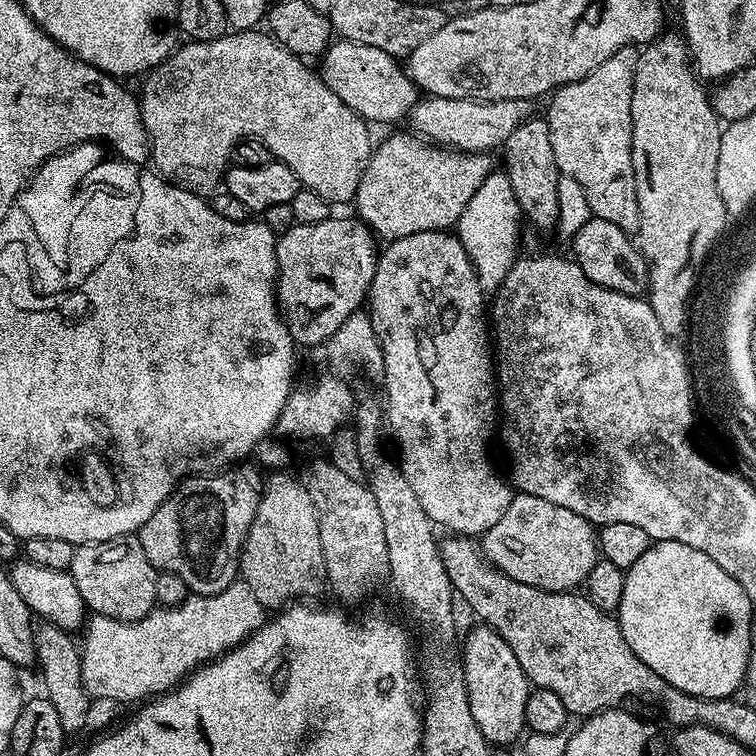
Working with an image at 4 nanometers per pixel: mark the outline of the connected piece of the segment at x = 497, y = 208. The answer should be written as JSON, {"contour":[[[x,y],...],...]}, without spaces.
{"contour":[[[494,170],[486,178],[486,182],[478,186],[474,198],[466,202],[462,210],[462,218],[454,229],[466,254],[472,259],[476,276],[485,289],[499,288],[506,274],[512,269],[512,265],[516,263],[518,259],[516,247],[520,244],[520,220],[522,224],[522,213],[514,198],[514,190],[510,186],[507,171]]]}

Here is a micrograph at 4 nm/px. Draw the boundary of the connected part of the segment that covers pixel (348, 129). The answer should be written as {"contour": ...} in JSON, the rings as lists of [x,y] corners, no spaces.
{"contour":[[[236,30],[231,34],[219,36],[217,40],[184,42],[184,45],[181,48],[179,45],[163,64],[147,73],[145,80],[148,81],[144,84],[144,93],[139,93],[138,103],[140,117],[146,126],[146,134],[148,135],[151,167],[171,184],[176,184],[188,192],[208,194],[213,191],[212,184],[219,185],[221,183],[230,164],[230,153],[238,141],[251,138],[261,140],[271,150],[273,157],[279,163],[290,166],[290,170],[294,170],[294,174],[300,179],[303,187],[314,190],[314,194],[322,194],[322,198],[326,198],[329,204],[339,206],[339,204],[346,203],[347,200],[348,203],[355,201],[358,182],[362,182],[362,174],[370,162],[374,147],[374,139],[372,140],[371,134],[368,133],[369,121],[362,119],[354,110],[350,110],[350,106],[346,106],[346,102],[342,102],[342,98],[338,98],[338,94],[334,94],[334,90],[330,90],[330,86],[326,86],[323,76],[317,74],[313,69],[312,73],[304,65],[307,63],[301,57],[295,56],[290,50],[286,50],[278,41],[272,39],[271,35],[261,32],[260,30]]]}

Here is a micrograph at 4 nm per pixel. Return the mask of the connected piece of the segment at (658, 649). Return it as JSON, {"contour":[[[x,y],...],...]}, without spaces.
{"contour":[[[657,540],[626,569],[626,590],[622,590],[622,602],[618,619],[622,638],[630,645],[630,650],[654,674],[666,678],[670,686],[686,690],[691,696],[710,698],[732,698],[748,679],[748,659],[750,658],[750,626],[754,623],[752,608],[754,601],[748,597],[746,590],[710,554],[686,546],[686,542]]]}

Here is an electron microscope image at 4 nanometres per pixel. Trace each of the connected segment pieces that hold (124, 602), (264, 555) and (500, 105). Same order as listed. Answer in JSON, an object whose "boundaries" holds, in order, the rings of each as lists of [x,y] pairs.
{"boundaries":[[[[129,534],[119,536],[113,540],[103,540],[97,544],[82,544],[74,550],[70,575],[74,578],[74,586],[78,586],[78,594],[82,594],[85,609],[89,613],[97,616],[108,616],[112,620],[122,622],[134,622],[146,618],[152,609],[157,607],[156,591],[154,582],[156,581],[157,570],[146,558],[146,550],[142,550],[142,542],[139,535]]],[[[276,470],[265,482],[260,492],[258,510],[248,527],[244,539],[244,548],[240,552],[239,579],[248,583],[248,588],[258,598],[265,610],[280,610],[289,602],[301,598],[316,598],[320,591],[325,591],[327,574],[326,562],[323,560],[322,538],[319,537],[318,510],[310,496],[303,479],[294,480],[286,470]]],[[[441,96],[425,97],[417,101],[410,113],[411,127],[425,139],[431,140],[443,147],[454,148],[464,152],[493,151],[492,148],[501,147],[510,138],[510,134],[534,115],[535,103],[528,99],[498,99],[498,100],[472,100],[472,99],[446,99]]]]}

